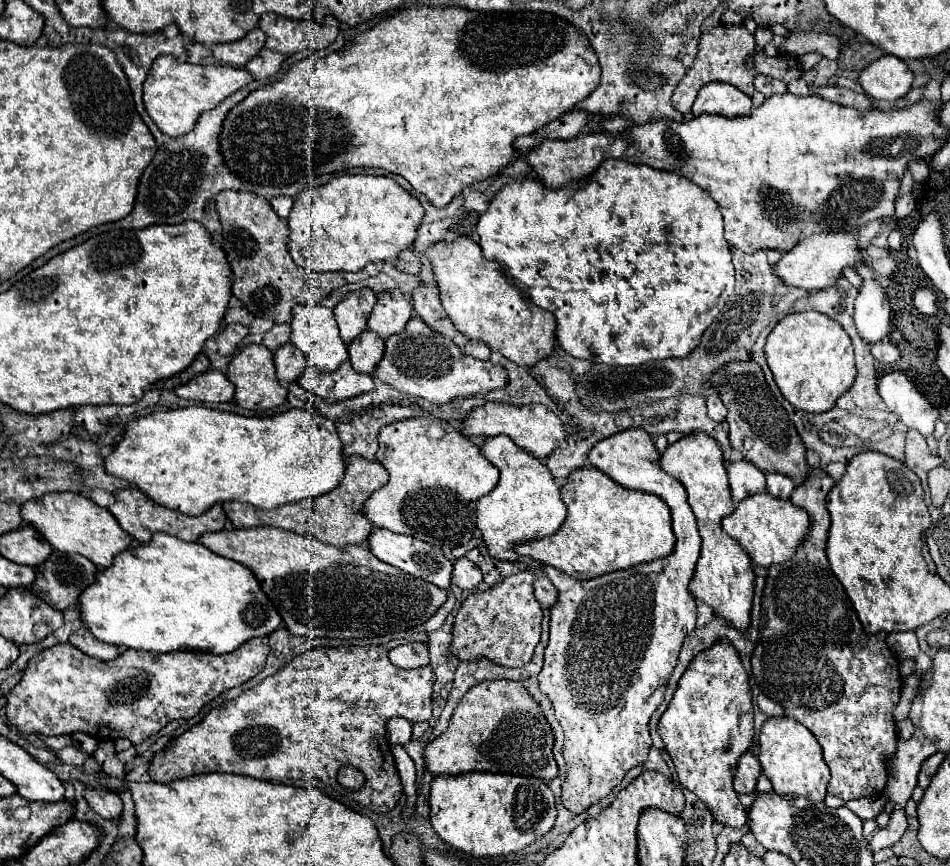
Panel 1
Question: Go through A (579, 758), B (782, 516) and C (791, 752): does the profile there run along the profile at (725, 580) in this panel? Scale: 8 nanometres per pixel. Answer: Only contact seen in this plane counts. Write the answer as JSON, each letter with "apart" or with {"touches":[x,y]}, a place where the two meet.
{"A":{"touches":[695,519]},"B":{"touches":[733,537]},"C":"apart"}

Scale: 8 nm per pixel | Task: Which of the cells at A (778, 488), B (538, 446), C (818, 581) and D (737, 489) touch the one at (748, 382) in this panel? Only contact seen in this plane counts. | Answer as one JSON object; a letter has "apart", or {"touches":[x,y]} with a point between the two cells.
{"A":{"touches":[783,475]},"B":"apart","C":{"touches":[807,478]},"D":{"touches":[752,463]}}

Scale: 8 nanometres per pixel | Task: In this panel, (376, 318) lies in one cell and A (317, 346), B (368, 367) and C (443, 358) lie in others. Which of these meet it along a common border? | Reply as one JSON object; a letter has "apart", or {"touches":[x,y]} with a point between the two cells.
{"A":"apart","B":{"touches":[375,333]},"C":{"touches":[403,328]}}

